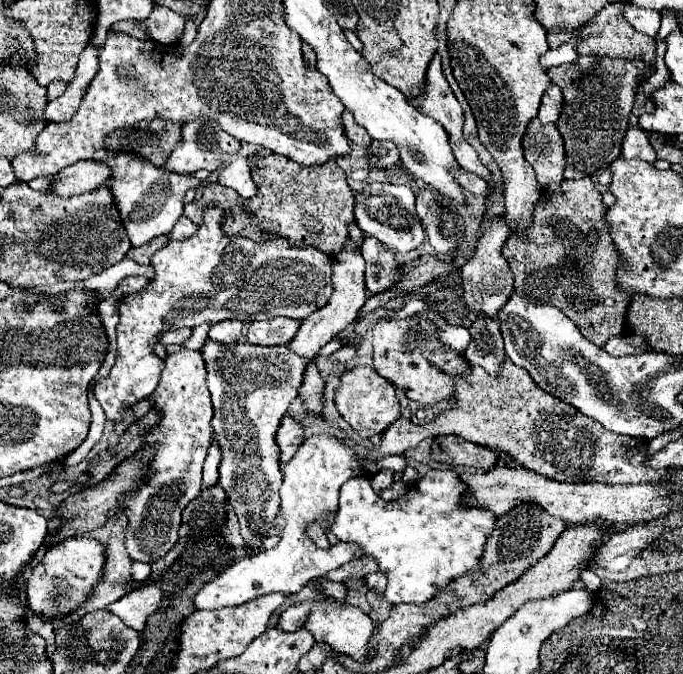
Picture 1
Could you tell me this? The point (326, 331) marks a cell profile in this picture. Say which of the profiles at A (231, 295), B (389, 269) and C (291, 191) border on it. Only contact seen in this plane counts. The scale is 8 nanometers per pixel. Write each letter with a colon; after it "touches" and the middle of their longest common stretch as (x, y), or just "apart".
A: touches (331, 290)
B: touches (364, 269)
C: touches (341, 248)

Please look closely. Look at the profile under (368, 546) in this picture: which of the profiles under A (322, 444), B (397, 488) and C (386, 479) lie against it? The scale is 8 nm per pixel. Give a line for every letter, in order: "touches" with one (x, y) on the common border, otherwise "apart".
A: touches (341, 486)
B: touches (393, 499)
C: touches (372, 487)

